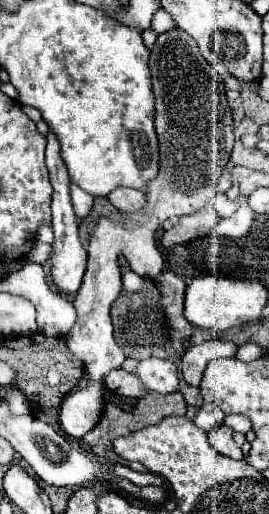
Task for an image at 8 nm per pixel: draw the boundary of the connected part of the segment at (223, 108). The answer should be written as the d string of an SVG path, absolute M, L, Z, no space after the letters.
M174 27L156 37L150 51L150 73L156 97L154 125L160 141L160 175L144 189L148 203L138 215L116 211L98 219L88 245L88 269L74 299L78 319L68 335L64 335L68 349L84 363L90 375L90 385L84 391L66 395L60 409L62 431L78 439L102 417L104 375L114 367L122 367L126 359L112 337L110 323L110 305L122 289L118 253L128 259L132 271L154 279L164 267L162 255L156 249L156 229L172 215L192 215L206 207L234 145L232 111L224 95L224 81L200 55L200 49L186 31Z

